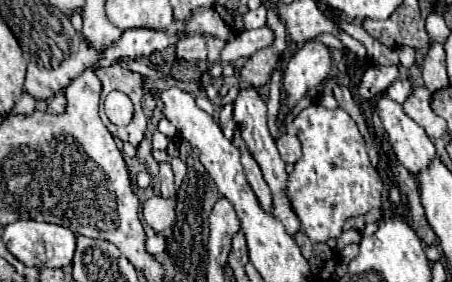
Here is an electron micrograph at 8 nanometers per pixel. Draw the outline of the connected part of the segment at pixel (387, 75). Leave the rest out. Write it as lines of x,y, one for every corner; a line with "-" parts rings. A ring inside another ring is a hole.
398,66
372,67
363,74
358,91
361,97
371,99
377,93
385,91
398,77

